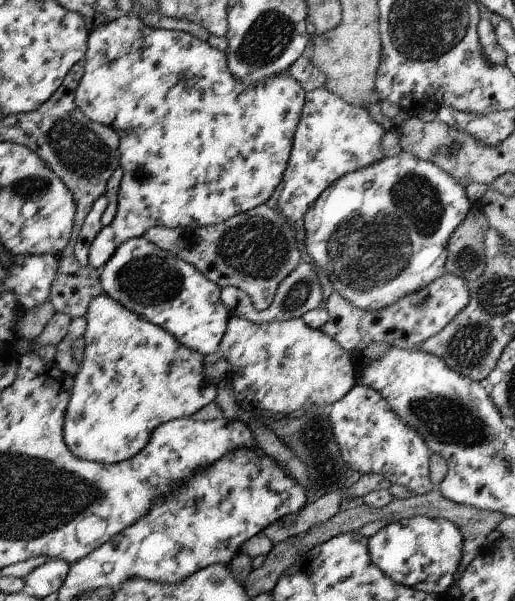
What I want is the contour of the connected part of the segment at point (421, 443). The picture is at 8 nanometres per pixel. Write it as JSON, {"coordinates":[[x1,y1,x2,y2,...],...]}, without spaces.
{"coordinates":[[357,380,347,396,328,409,328,420,346,465,361,475,375,472,391,484,406,487,413,496,429,494,429,456,431,451,417,430,405,426,401,417,379,392]]}

